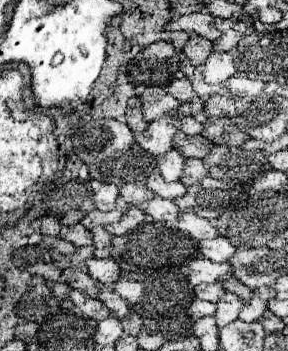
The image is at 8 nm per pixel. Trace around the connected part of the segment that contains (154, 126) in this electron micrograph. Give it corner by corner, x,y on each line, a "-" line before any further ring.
161,117
161,119
155,119
147,125
145,131
141,133
135,133
135,143
145,149
147,153
153,153
153,155
163,155
163,151
169,151
173,149
171,145
171,139
173,135
177,133
179,129
179,119
175,117

